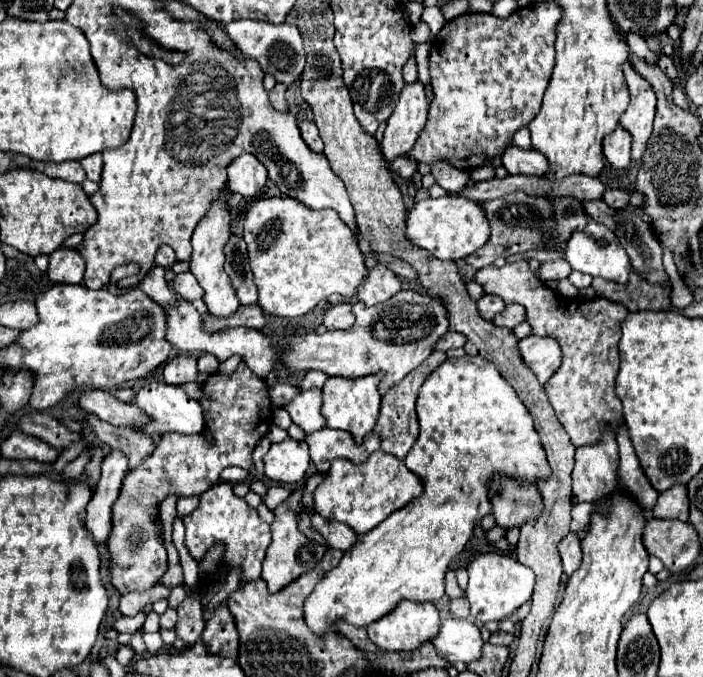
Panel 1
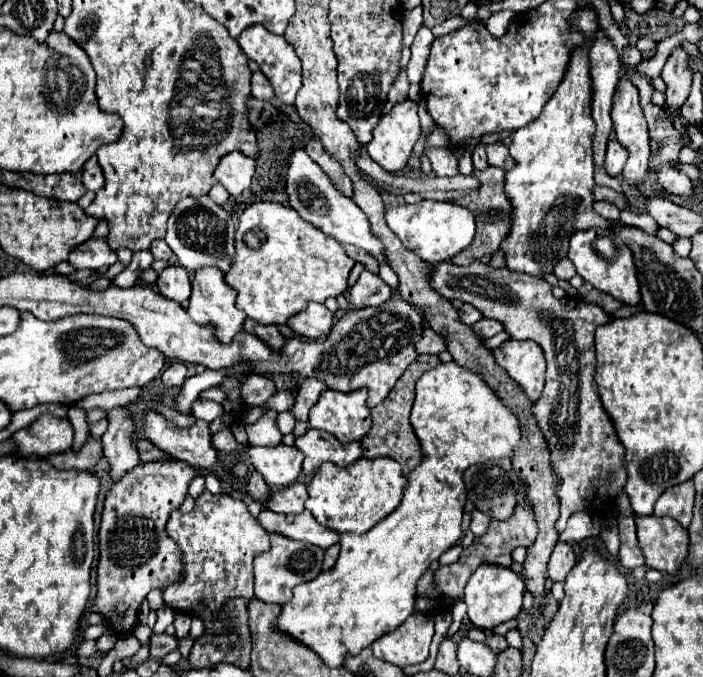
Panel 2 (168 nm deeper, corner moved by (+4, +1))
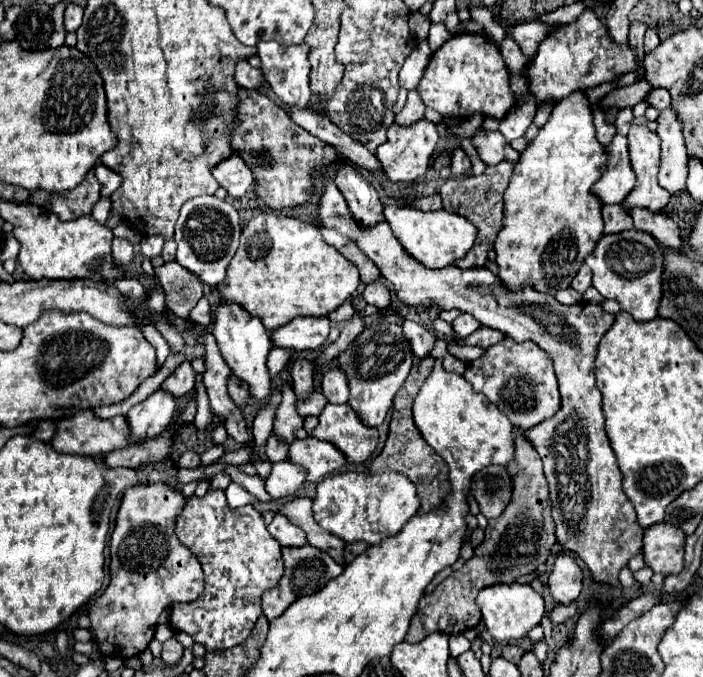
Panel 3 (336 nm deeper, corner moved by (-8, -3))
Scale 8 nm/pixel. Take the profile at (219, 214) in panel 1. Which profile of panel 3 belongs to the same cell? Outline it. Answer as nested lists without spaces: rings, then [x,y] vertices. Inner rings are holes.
[[[218,302],[216,310],[214,310],[214,326],[212,326],[212,334],[218,342],[218,348],[226,360],[226,364],[232,368],[232,372],[248,382],[250,392],[254,398],[264,400],[270,394],[270,376],[268,376],[268,368],[266,368],[266,356],[268,350],[272,348],[272,340],[268,336],[268,330],[262,326],[262,322],[254,316],[250,316],[248,312],[244,312],[244,308],[236,302]]]

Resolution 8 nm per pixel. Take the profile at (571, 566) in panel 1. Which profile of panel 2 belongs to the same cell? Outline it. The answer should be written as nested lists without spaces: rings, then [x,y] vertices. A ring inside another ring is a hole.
[[[556,544],[550,562],[548,562],[548,578],[552,582],[564,582],[568,572],[574,568],[576,556],[570,544]]]

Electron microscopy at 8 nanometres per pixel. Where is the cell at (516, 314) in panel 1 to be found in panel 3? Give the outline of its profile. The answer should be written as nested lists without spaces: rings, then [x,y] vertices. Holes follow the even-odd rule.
[[[478,328],[476,332],[472,332],[472,336],[468,336],[464,342],[470,344],[470,346],[482,346],[482,348],[488,348],[488,346],[494,346],[498,344],[500,340],[504,340],[506,334],[504,332],[498,332],[498,330],[492,330],[492,328]]]

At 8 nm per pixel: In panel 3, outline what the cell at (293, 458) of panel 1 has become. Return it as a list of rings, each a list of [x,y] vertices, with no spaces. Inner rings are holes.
[[[282,460],[272,464],[272,474],[266,480],[266,490],[274,500],[284,500],[296,494],[296,490],[306,480],[306,470],[298,468],[292,460]]]

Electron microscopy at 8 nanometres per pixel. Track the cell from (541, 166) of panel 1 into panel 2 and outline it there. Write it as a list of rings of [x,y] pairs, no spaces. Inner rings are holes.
[[[502,142],[488,144],[486,146],[486,156],[488,156],[490,166],[498,166],[498,168],[504,168],[504,170],[510,170],[514,166],[514,160],[510,158],[508,148]]]

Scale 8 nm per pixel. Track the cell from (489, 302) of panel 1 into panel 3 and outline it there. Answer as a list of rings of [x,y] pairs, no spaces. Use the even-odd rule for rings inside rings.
[[[460,314],[454,322],[452,322],[452,328],[454,328],[454,332],[456,332],[456,336],[460,336],[460,338],[466,338],[466,336],[470,336],[474,330],[478,330],[482,324],[474,318],[474,316],[470,316],[470,314]]]

